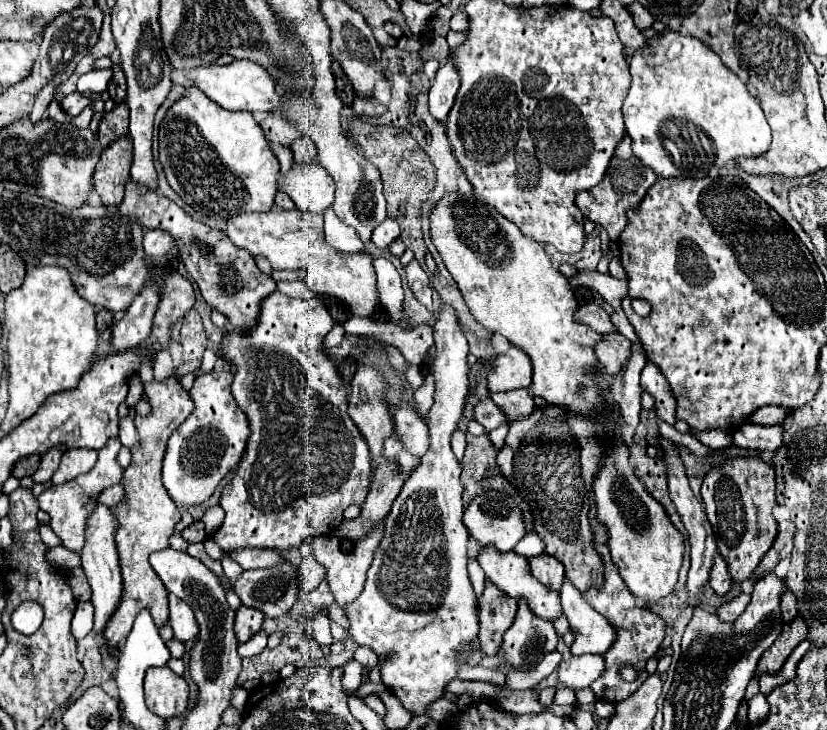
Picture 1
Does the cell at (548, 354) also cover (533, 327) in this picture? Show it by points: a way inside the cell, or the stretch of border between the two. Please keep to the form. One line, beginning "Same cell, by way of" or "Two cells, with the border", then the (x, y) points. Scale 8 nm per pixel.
Same cell, by way of (543, 341)

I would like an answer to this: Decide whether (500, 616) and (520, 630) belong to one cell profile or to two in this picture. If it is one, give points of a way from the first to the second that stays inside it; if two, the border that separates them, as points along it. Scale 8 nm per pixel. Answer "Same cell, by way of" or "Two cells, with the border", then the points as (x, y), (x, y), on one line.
Two cells, with the border (487, 656), (492, 657), (500, 653), (500, 648), (502, 648), (504, 643), (504, 634), (515, 620), (518, 602)

